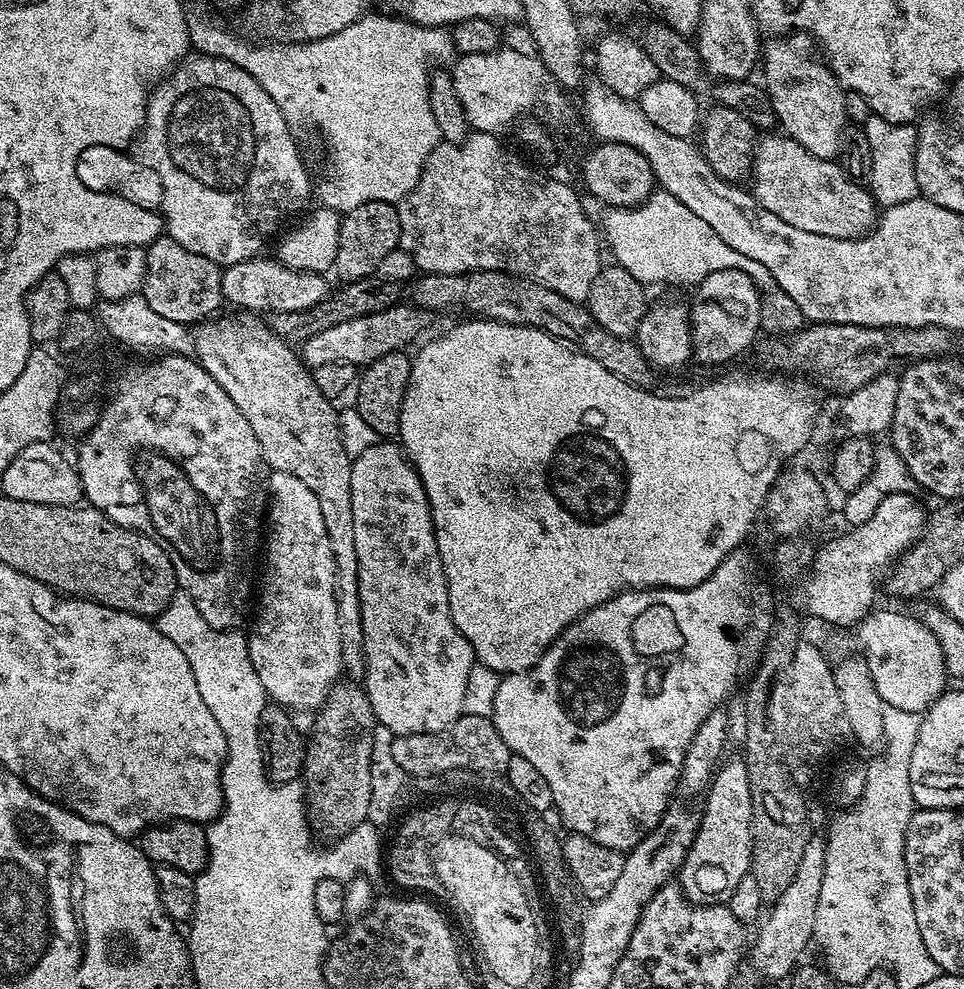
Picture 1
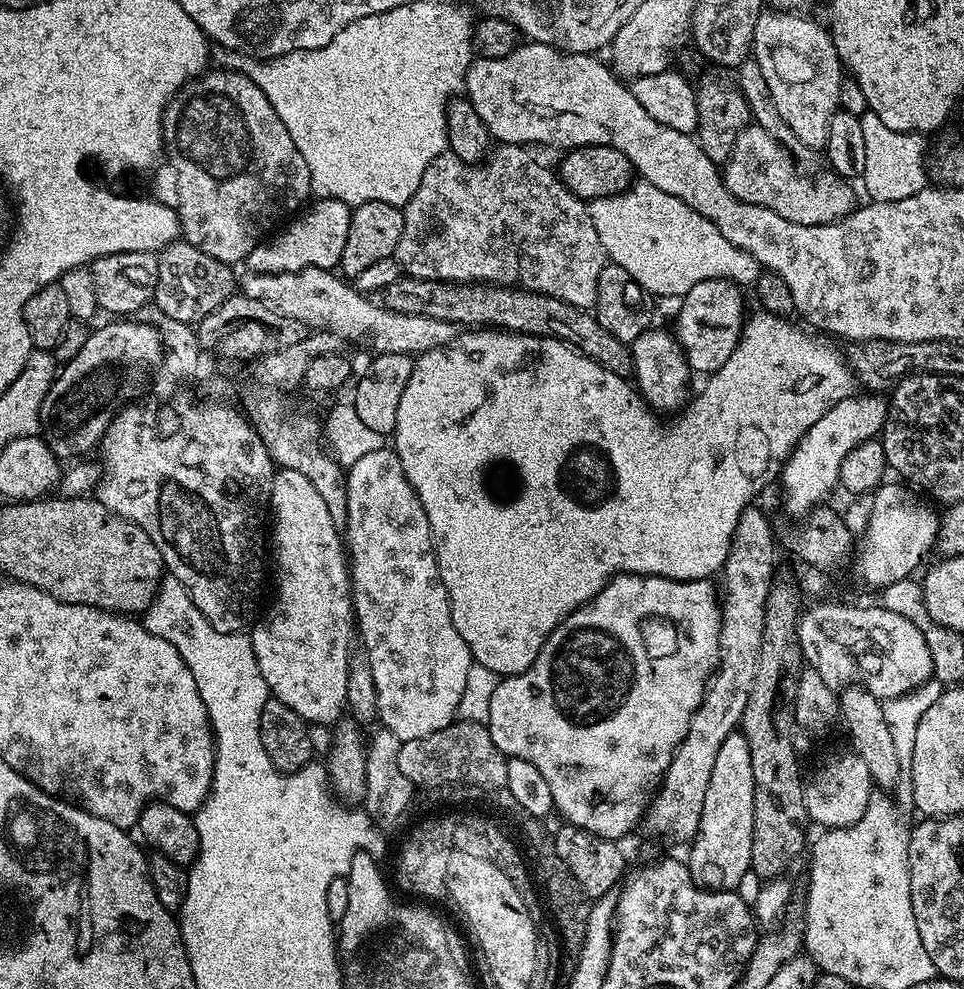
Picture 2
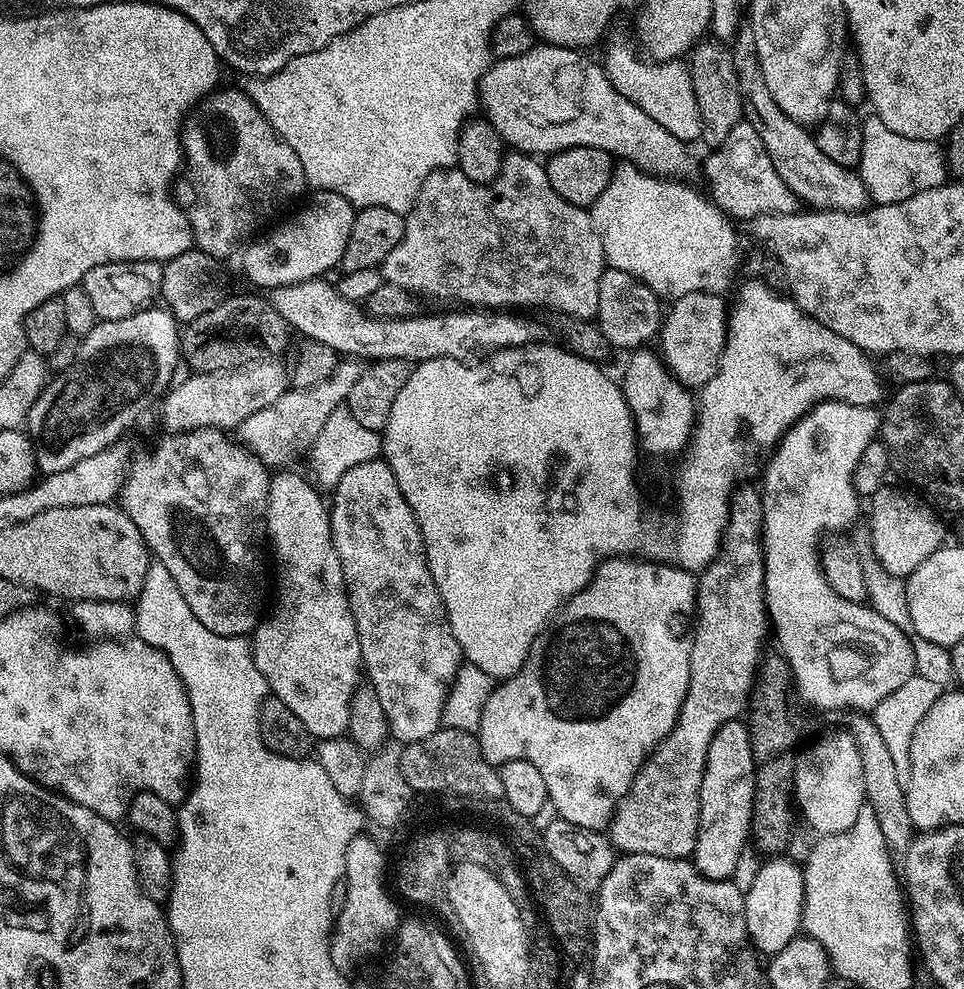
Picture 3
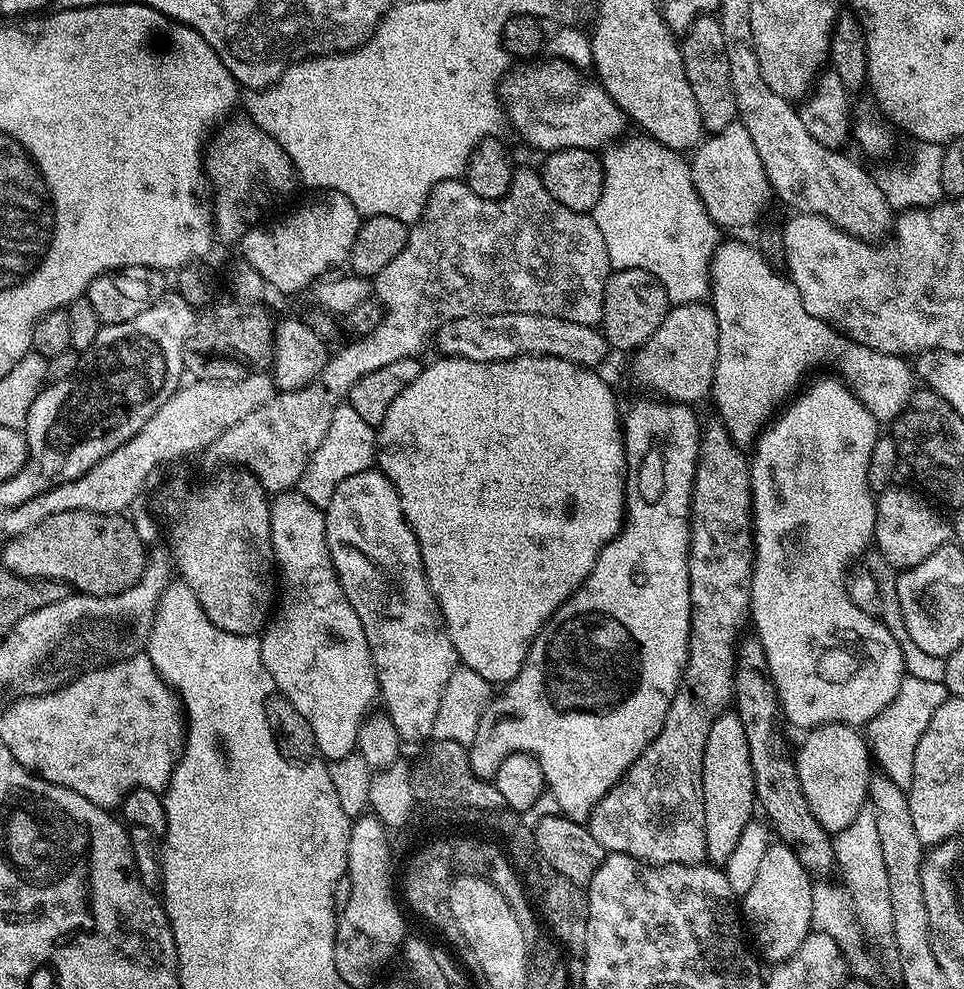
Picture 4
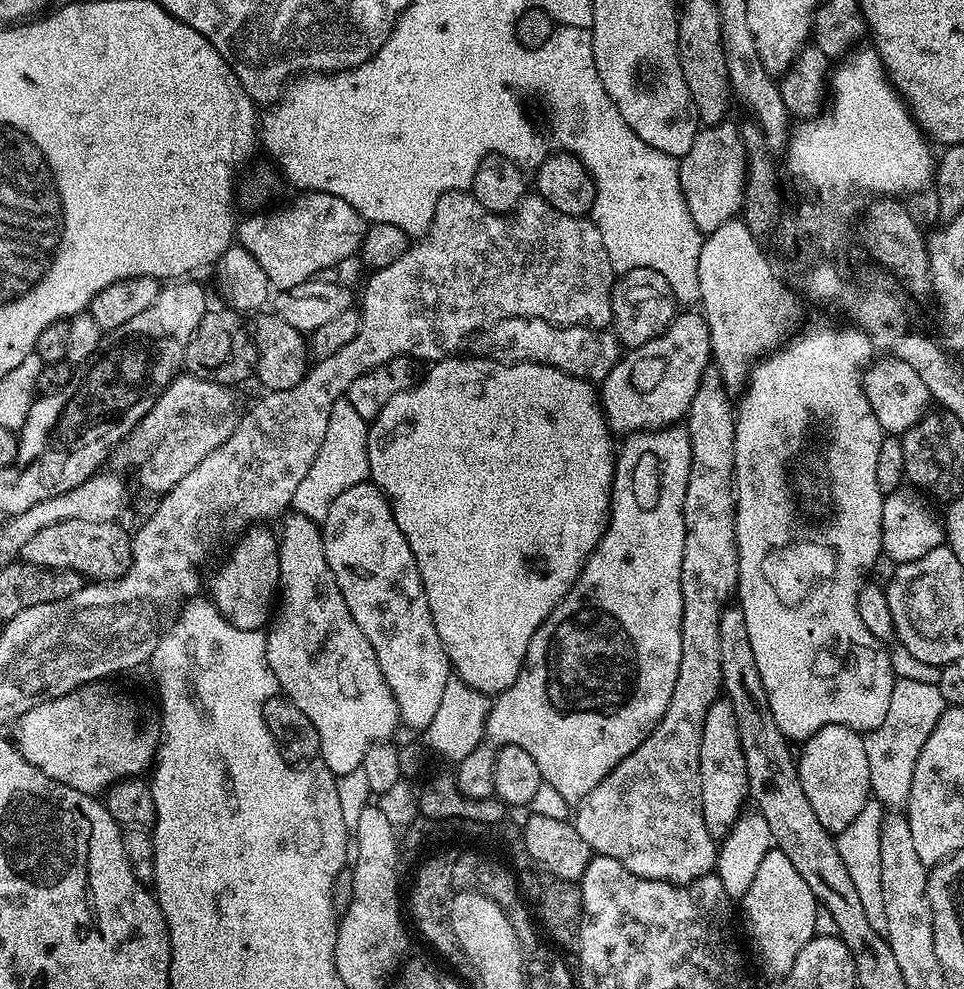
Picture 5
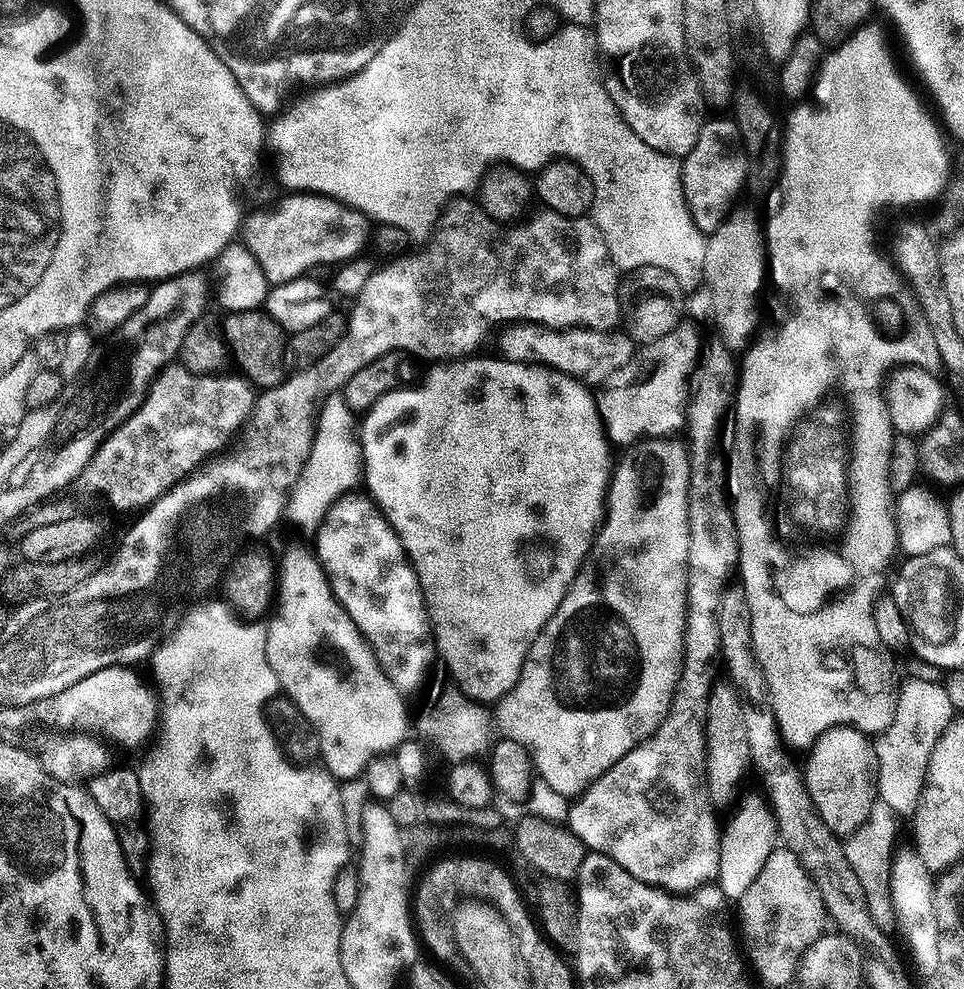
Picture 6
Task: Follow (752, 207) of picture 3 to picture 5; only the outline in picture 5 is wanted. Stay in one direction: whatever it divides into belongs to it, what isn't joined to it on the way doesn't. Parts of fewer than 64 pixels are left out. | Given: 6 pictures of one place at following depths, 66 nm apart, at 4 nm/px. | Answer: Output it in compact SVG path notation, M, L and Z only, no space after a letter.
M725 122L701 127L694 138L694 146L690 146L679 163L681 188L701 233L713 232L727 220L737 219L744 207L745 172L748 168L741 129L737 125Z

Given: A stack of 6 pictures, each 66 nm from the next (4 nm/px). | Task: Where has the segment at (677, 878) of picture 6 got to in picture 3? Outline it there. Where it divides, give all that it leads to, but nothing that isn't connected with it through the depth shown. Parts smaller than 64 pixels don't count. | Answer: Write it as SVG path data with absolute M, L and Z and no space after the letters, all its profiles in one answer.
M752 488L735 489L732 502L728 510L728 525L724 528L724 537L720 539L720 552L707 561L703 572L699 573L696 585L696 615L694 617L694 637L692 641L692 658L690 660L691 674L688 683L688 694L682 704L682 710L676 719L674 730L667 738L660 743L656 751L644 761L643 767L632 783L632 788L627 796L621 796L616 805L616 814L612 818L610 825L610 839L613 848L617 853L627 854L654 854L655 856L665 856L666 858L688 858L695 853L696 839L700 830L700 791L702 790L702 774L706 770L706 758L710 750L710 744L714 742L714 736L726 722L735 720L745 715L750 704L750 697L754 691L754 681L758 676L758 665L762 660L760 647L764 644L764 635L769 635L770 621L768 619L768 608L764 605L764 546L762 537L764 535L764 502L759 491Z

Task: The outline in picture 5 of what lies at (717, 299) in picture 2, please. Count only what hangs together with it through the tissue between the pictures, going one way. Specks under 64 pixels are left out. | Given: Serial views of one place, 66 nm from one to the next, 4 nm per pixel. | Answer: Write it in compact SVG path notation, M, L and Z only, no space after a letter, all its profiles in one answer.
M696 310L681 311L664 332L644 345L625 351L610 374L606 374L598 395L613 433L631 434L672 426L687 417L690 402L712 360L708 323L699 311L692 311Z

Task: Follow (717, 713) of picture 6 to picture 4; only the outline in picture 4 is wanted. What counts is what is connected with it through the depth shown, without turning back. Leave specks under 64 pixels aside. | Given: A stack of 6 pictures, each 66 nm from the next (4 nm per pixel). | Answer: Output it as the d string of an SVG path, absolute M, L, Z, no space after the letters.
M734 710L720 715L706 734L706 750L702 758L702 794L706 814L707 859L713 865L723 866L735 852L742 830L753 823L752 807L757 807L754 774L750 766L750 750L742 718Z

